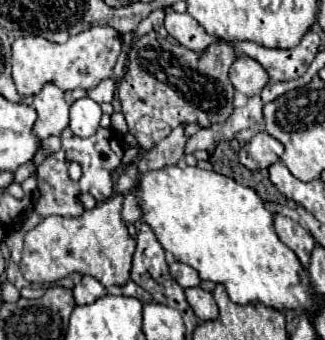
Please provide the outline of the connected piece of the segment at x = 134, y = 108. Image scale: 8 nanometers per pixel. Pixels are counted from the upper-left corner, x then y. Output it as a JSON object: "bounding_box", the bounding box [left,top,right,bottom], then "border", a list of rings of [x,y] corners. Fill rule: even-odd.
{"bounding_box":[117,31,235,149],"border":[[[149,31],[147,35],[135,39],[129,51],[127,71],[117,87],[117,97],[121,101],[123,115],[129,125],[129,133],[137,139],[137,143],[143,149],[151,149],[155,143],[165,139],[181,123],[211,125],[211,123],[225,121],[233,111],[233,85],[227,77],[229,65],[233,61],[235,61],[235,51],[231,49],[231,45],[225,45],[225,43],[211,45],[207,53],[197,55],[197,53],[191,53],[189,49],[171,45],[167,39],[159,37],[155,31]]]}

